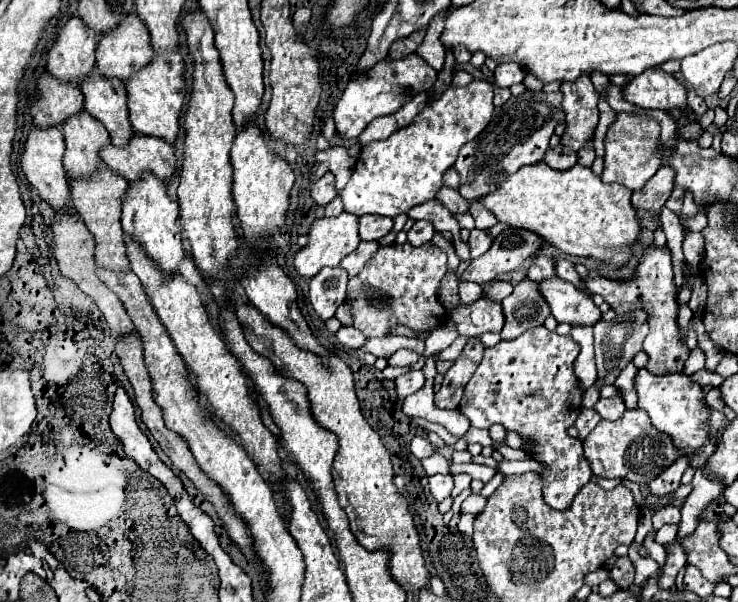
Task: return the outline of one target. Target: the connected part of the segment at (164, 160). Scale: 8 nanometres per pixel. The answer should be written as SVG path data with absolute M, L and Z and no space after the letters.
M135 134L131 144L123 148L117 148L117 146L103 148L101 160L113 172L127 178L127 182L137 182L139 176L143 176L145 172L151 172L163 184L169 184L177 170L173 146L165 144L159 138L149 138L139 134Z

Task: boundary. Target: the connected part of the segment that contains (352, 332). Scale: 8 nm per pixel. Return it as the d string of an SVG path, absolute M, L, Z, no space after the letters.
M341 326L335 336L339 338L339 342L345 348L353 348L353 350L357 350L365 342L365 336L357 328L353 328L353 326Z

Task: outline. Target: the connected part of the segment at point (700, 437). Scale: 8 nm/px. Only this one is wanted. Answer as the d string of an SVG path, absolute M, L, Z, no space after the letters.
M641 368L637 372L635 390L639 396L639 408L643 408L649 414L655 428L671 434L677 448L681 448L685 454L693 456L691 466L695 466L695 468L703 466L707 462L707 458L715 452L715 442L707 440L709 408L705 404L701 386L691 382L689 376L683 372L667 374L667 378L661 378L661 376L655 376L655 374L647 372L645 368Z

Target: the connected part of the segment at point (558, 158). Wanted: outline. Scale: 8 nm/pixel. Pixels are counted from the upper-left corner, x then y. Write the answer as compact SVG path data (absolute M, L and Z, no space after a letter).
M567 146L549 148L545 152L545 164L555 168L555 170L567 170L567 168L575 166L575 162L577 162L577 152L567 148Z

